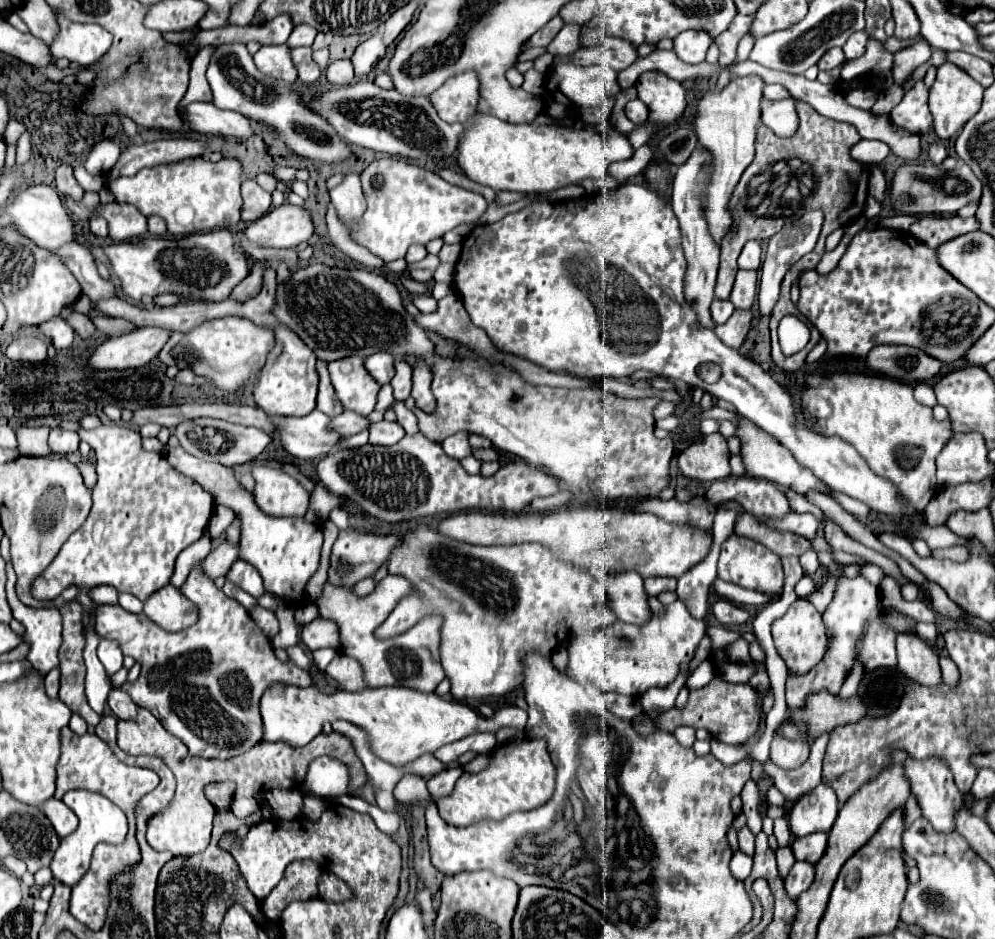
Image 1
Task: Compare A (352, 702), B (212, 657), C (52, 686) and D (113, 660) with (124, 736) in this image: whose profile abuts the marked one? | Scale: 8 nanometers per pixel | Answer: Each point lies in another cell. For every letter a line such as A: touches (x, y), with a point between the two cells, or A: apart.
A: touches (290, 744)
B: touches (185, 744)
C: apart
D: apart

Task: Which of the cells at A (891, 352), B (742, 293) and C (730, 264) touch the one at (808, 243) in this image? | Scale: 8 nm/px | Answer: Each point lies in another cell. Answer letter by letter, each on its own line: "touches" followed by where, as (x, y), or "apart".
A: apart
B: touches (758, 287)
C: touches (802, 256)

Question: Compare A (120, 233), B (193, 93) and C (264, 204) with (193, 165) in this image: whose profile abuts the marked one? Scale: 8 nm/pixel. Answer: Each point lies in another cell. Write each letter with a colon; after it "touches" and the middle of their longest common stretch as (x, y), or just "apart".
A: touches (131, 204)
B: apart
C: touches (241, 200)

